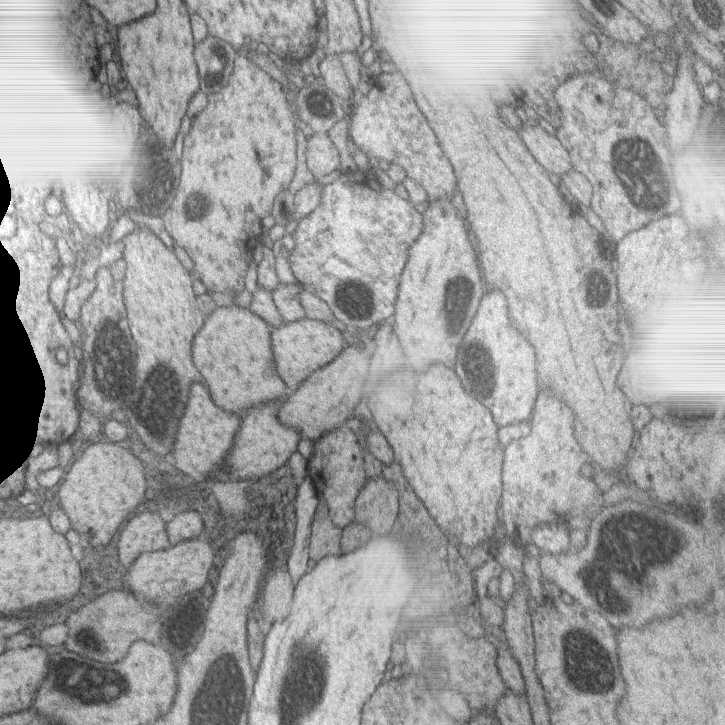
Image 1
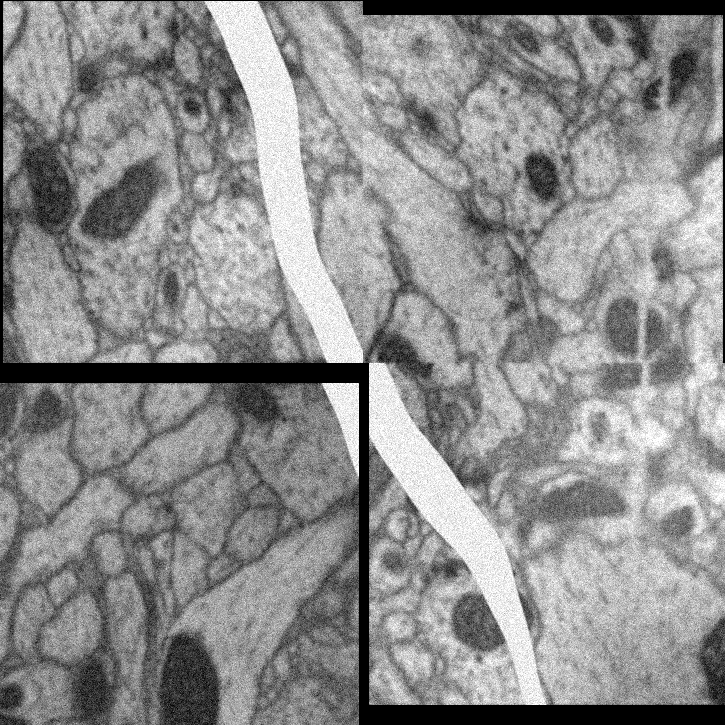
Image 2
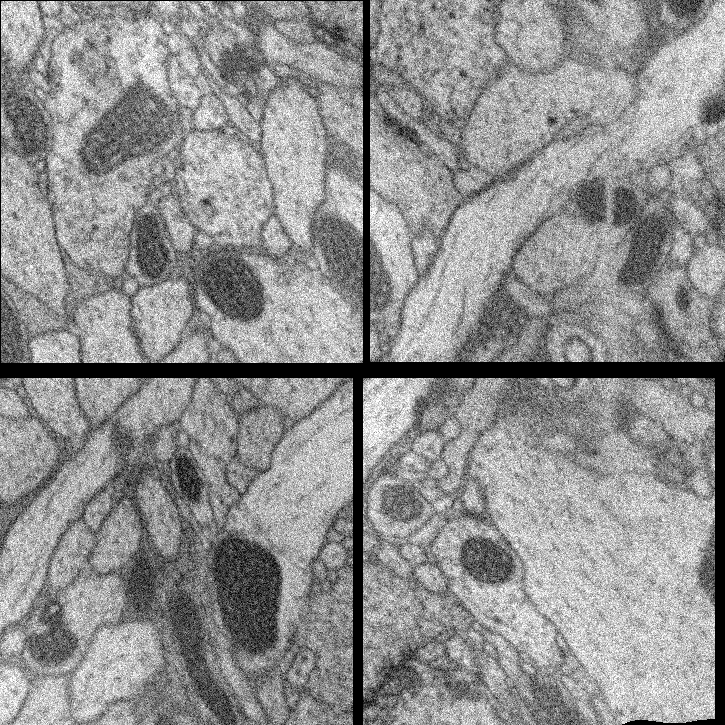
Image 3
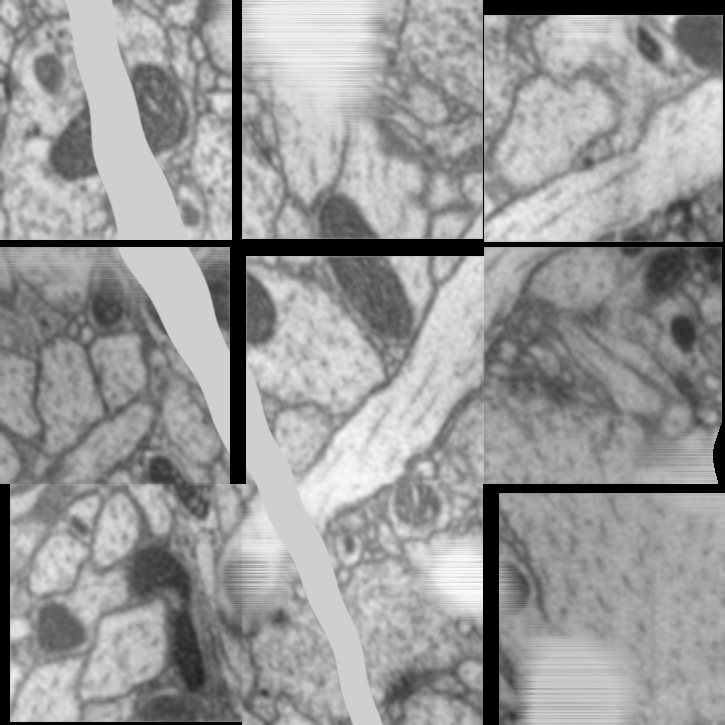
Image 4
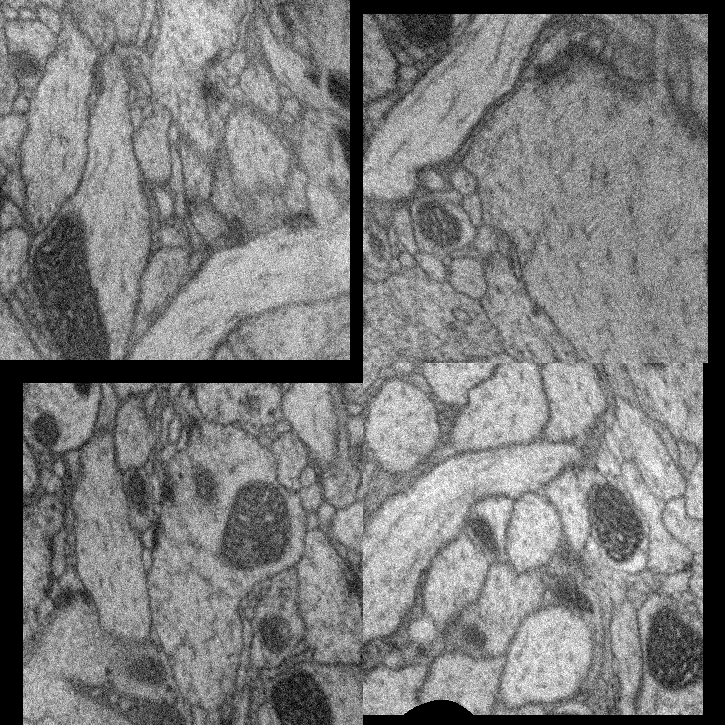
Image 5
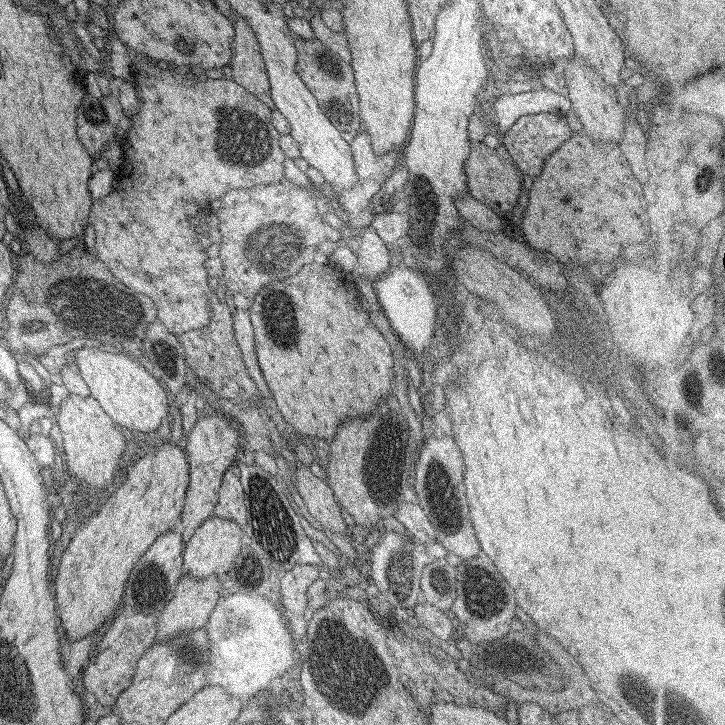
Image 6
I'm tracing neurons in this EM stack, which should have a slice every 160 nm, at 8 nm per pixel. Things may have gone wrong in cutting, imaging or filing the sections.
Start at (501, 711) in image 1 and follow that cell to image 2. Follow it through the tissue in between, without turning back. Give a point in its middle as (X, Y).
(416, 660)

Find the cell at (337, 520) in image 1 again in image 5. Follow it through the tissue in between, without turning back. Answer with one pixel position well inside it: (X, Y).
(659, 470)

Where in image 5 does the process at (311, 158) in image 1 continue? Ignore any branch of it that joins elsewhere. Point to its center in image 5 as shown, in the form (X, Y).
(294, 459)

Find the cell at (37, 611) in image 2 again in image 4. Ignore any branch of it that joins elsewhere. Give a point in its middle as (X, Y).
(56, 567)

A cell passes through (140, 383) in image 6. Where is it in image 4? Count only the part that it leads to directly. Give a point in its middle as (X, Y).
(7, 384)

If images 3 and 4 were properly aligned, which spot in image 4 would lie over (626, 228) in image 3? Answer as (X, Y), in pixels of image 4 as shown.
(632, 264)

